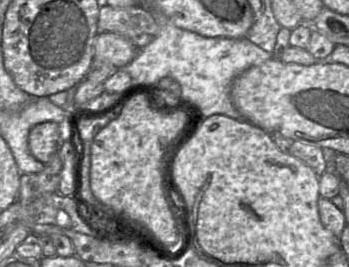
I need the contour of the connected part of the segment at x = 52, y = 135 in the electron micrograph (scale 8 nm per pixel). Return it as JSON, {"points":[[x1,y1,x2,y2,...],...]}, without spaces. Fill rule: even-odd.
{"points":[[46,121,35,125,29,132,28,145,30,152,45,165,60,147,60,128,61,124]]}

